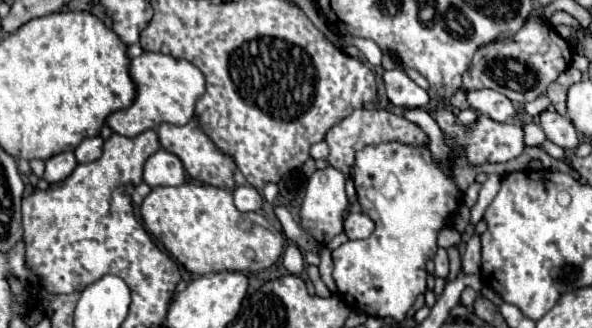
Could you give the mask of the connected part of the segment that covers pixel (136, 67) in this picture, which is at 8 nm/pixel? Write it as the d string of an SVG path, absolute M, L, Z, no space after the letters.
M145 51L143 55L131 59L129 73L135 83L137 95L131 107L115 111L107 117L107 125L111 127L111 131L125 137L135 137L147 129L157 129L161 123L185 125L191 121L195 113L195 101L205 91L205 77L195 65L185 59L173 59L171 55Z

